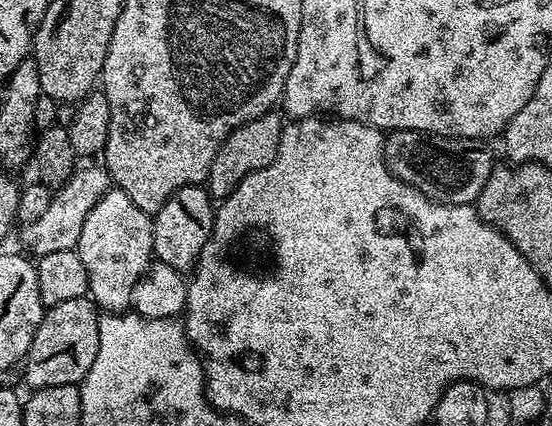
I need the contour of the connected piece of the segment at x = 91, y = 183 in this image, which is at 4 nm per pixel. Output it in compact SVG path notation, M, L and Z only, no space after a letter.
M102 165L80 166L67 178L67 182L52 194L45 213L37 217L37 221L28 223L22 228L23 243L28 247L26 250L35 257L76 250L81 237L81 229L85 225L85 217L89 217L93 205L97 205L97 201L101 201L104 193L112 190L112 187L111 176L107 174L106 167Z

